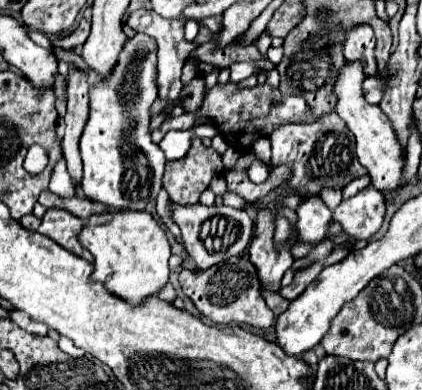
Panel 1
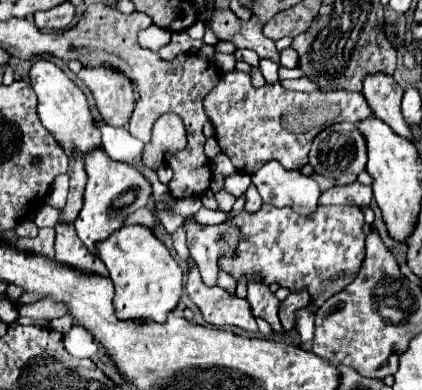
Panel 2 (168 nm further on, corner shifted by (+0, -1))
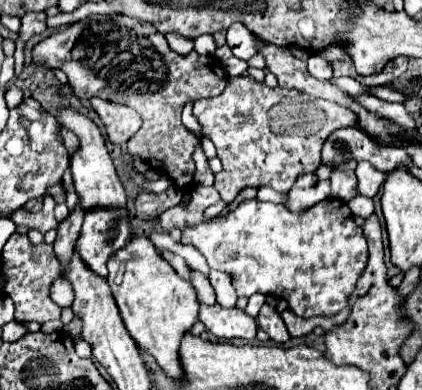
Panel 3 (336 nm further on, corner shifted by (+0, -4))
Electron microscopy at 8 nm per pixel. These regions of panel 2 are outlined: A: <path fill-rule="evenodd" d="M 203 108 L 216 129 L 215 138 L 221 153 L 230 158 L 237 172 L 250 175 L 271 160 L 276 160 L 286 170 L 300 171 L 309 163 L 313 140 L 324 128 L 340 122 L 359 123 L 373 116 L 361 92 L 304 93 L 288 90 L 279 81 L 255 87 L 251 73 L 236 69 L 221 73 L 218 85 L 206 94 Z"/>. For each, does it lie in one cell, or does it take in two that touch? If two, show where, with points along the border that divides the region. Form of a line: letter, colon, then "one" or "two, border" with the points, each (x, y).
A: one

